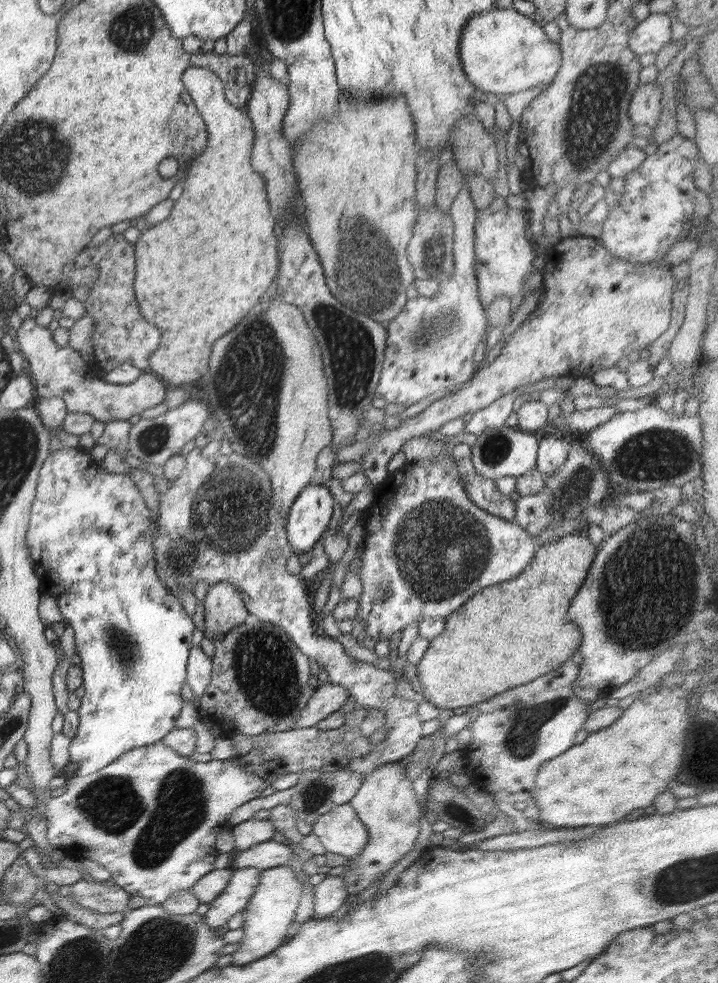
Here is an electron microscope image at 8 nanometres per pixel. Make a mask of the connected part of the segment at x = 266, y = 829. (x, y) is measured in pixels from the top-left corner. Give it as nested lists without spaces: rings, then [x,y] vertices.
[[[251,820],[230,826],[230,831],[234,835],[235,851],[248,850],[256,844],[271,842],[274,837],[274,826],[268,820]]]

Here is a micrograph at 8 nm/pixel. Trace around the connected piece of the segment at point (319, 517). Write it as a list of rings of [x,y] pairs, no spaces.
[[[310,484],[296,497],[285,526],[289,546],[296,555],[312,552],[322,538],[334,512],[334,499],[328,487],[322,484]]]

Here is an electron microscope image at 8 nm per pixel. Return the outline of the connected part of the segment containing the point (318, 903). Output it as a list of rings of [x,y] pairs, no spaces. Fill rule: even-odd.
[[[326,875],[326,878],[314,887],[314,917],[331,918],[332,914],[345,904],[348,896],[342,876]]]

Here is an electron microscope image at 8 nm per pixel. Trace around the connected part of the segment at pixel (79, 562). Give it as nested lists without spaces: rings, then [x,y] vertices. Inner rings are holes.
[[[67,447],[54,452],[50,452],[44,461],[36,484],[36,496],[30,508],[30,521],[26,530],[26,540],[24,545],[33,561],[34,572],[40,577],[41,594],[49,594],[58,599],[58,607],[62,613],[62,621],[66,625],[72,626],[74,631],[76,653],[80,656],[83,672],[83,685],[85,693],[80,699],[81,705],[78,709],[79,725],[77,733],[71,739],[69,749],[69,762],[61,771],[62,776],[70,780],[78,776],[88,776],[98,772],[98,770],[108,767],[126,752],[131,752],[134,748],[151,746],[161,741],[176,726],[176,720],[180,716],[183,698],[181,696],[182,687],[186,684],[188,656],[194,645],[192,644],[192,632],[194,632],[194,621],[184,610],[180,599],[172,594],[164,582],[160,580],[156,572],[156,560],[154,560],[152,529],[152,511],[148,509],[144,497],[140,494],[140,489],[131,479],[130,474],[117,474],[107,472],[96,463],[87,450],[78,450],[77,447]]]

